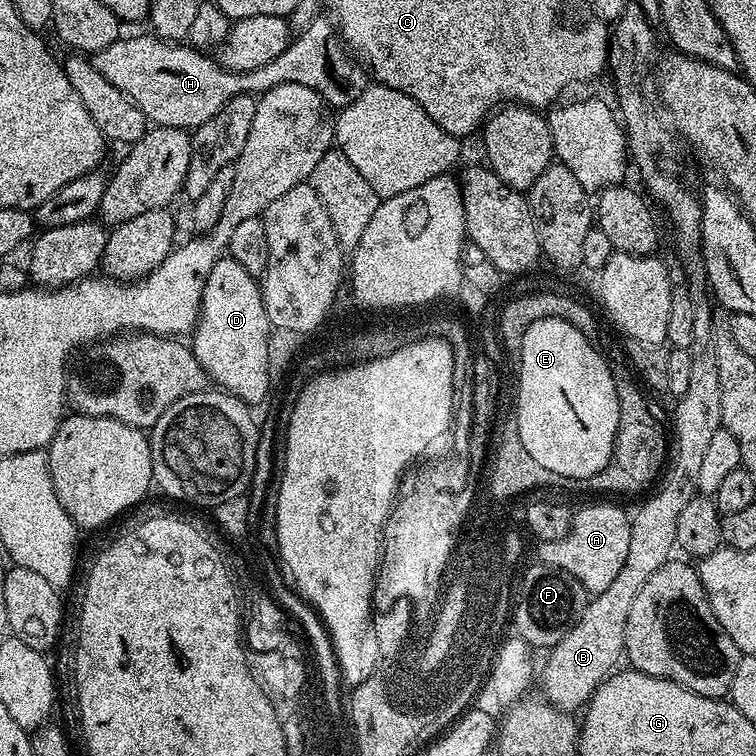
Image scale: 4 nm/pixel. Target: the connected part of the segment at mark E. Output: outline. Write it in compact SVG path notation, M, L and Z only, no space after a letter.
M542 318L538 322L534 322L526 330L526 334L522 338L522 346L518 353L518 383L516 388L516 436L519 447L526 450L526 454L531 454L541 466L546 466L546 470L554 470L554 474L558 474L562 478L566 478L570 482L587 482L591 476L601 472L610 462L612 451L614 450L614 442L618 434L618 394L616 393L617 377L612 376L612 372L608 369L606 361L600 357L600 352L596 349L597 345L589 340L583 327L575 328L570 326L570 322L562 322L562 318Z

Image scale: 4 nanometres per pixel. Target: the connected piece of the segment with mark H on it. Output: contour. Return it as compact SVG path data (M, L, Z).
M321 14L317 20L310 22L304 32L299 33L289 43L288 49L274 62L258 66L258 70L249 72L230 72L220 67L211 55L184 42L162 40L155 34L148 36L125 35L115 40L106 50L91 57L94 67L106 82L118 86L142 110L144 117L157 128L183 128L195 130L200 128L218 110L226 106L236 96L245 94L263 94L274 86L284 82L298 82L310 86L317 92L325 105L333 109L345 108L362 90L368 87L370 77L342 43L338 28L327 15Z

